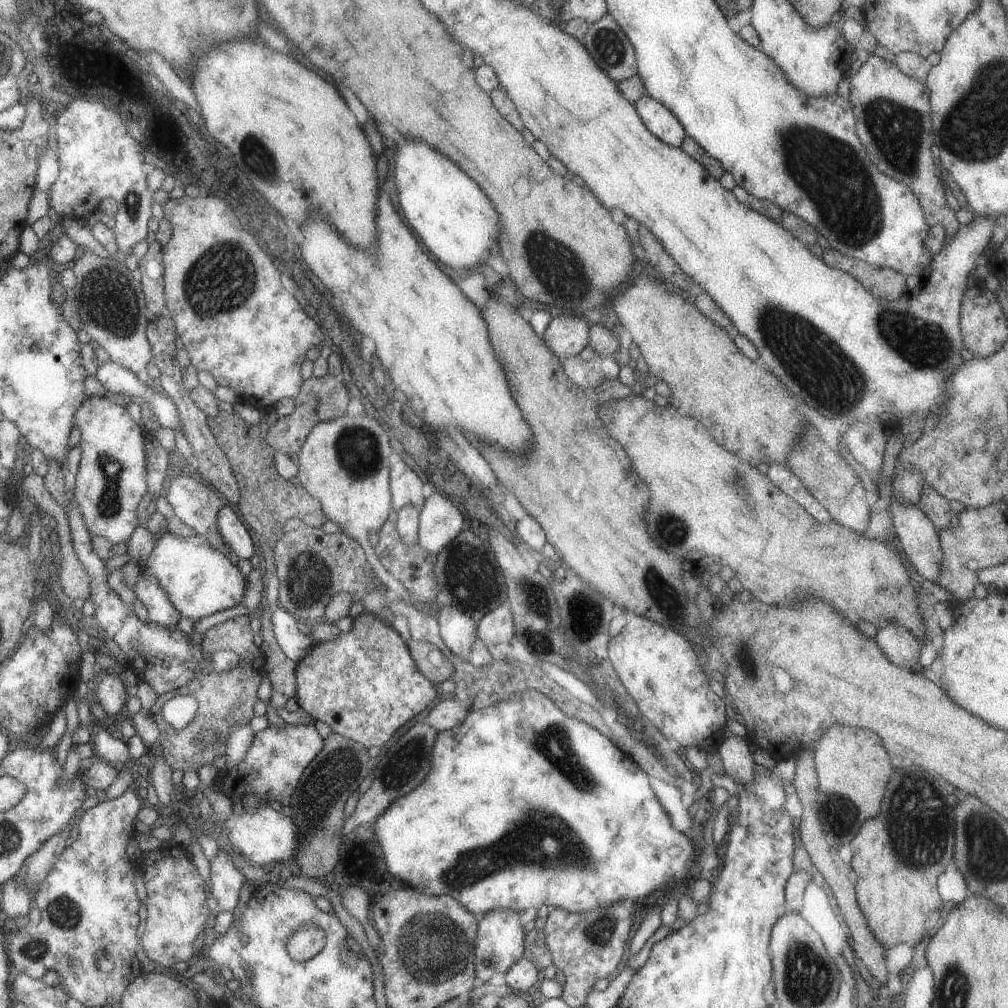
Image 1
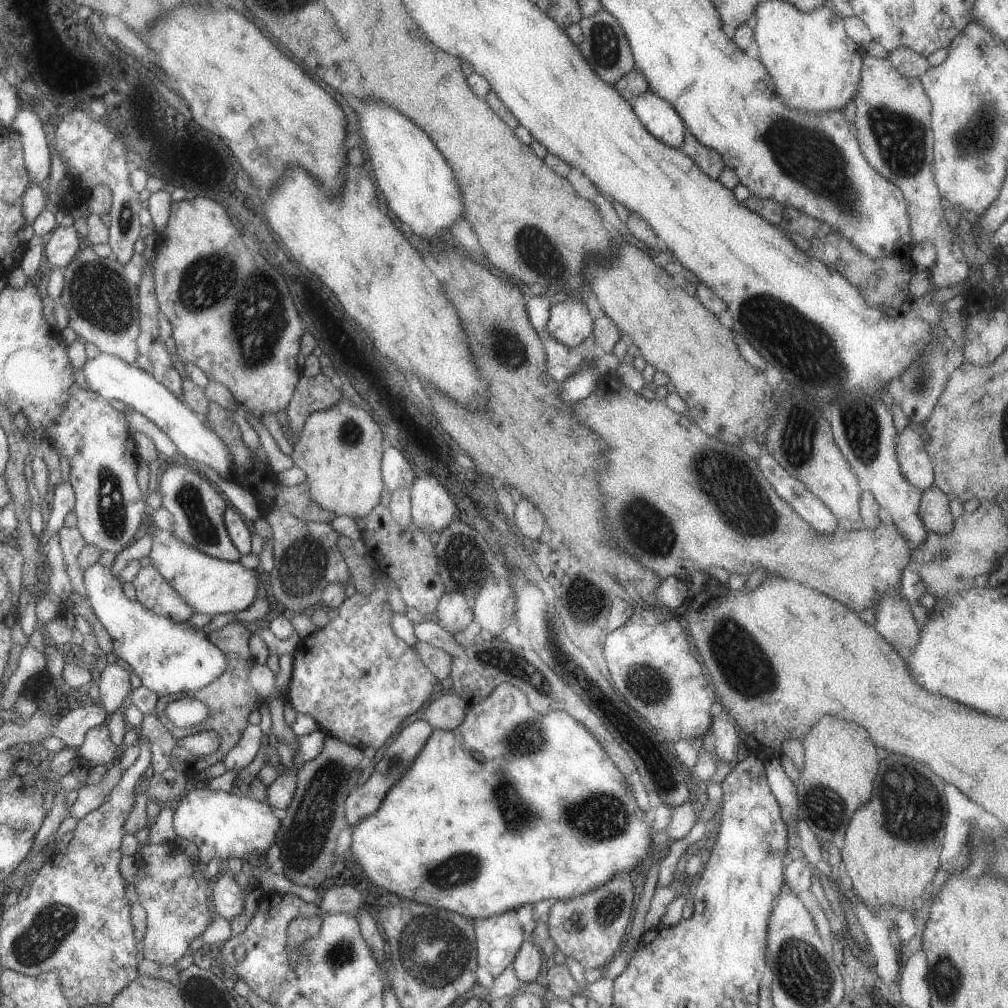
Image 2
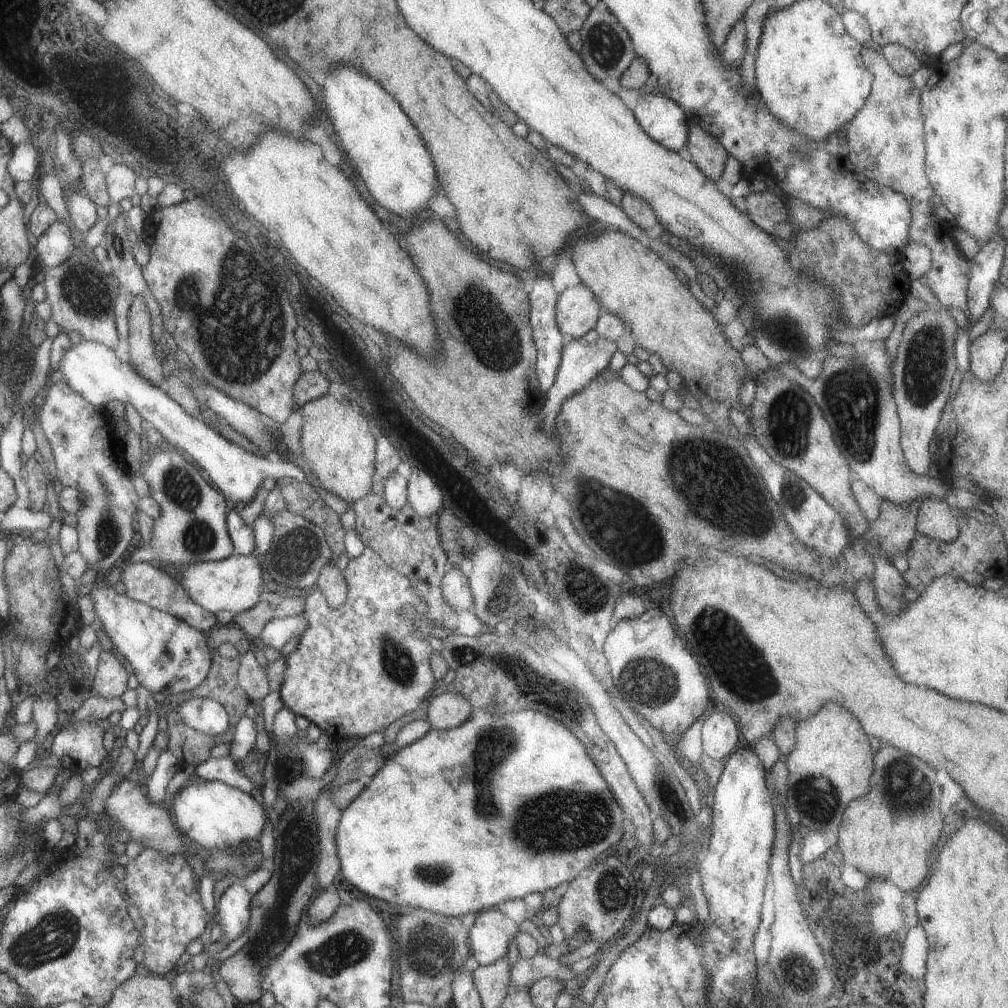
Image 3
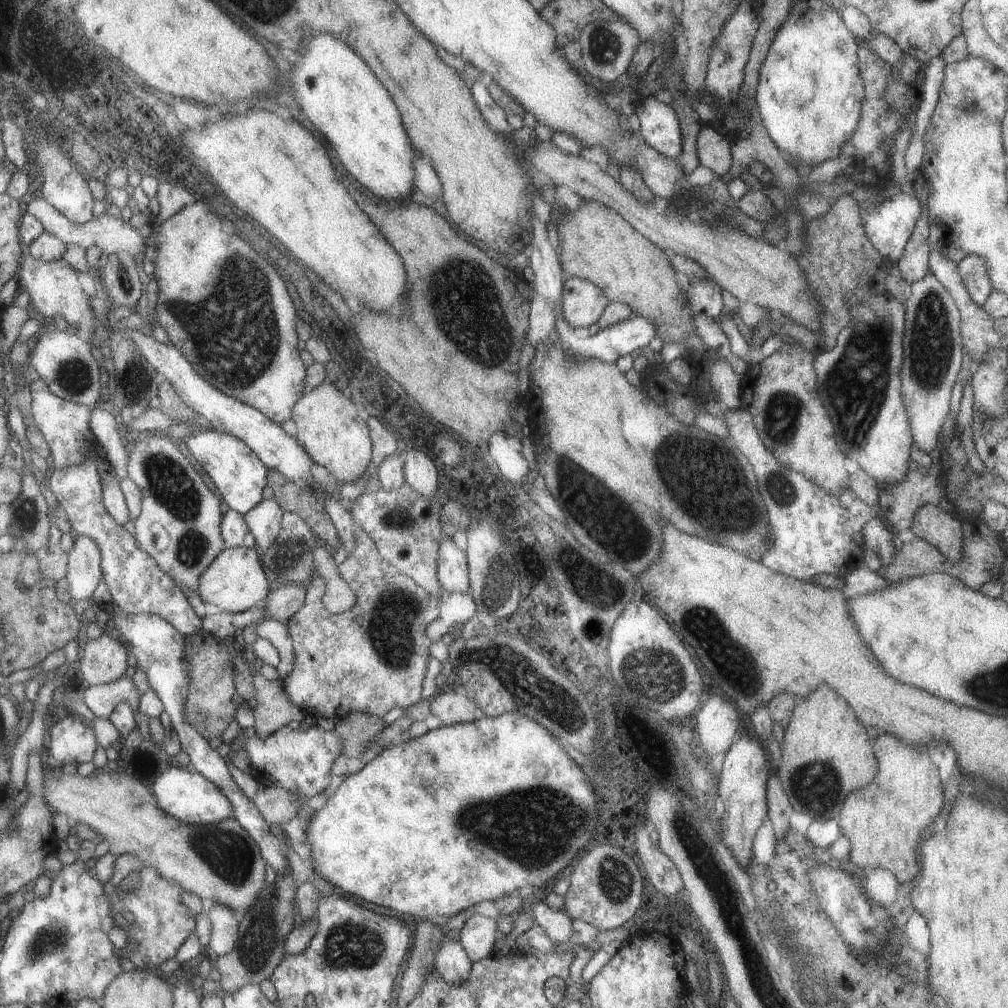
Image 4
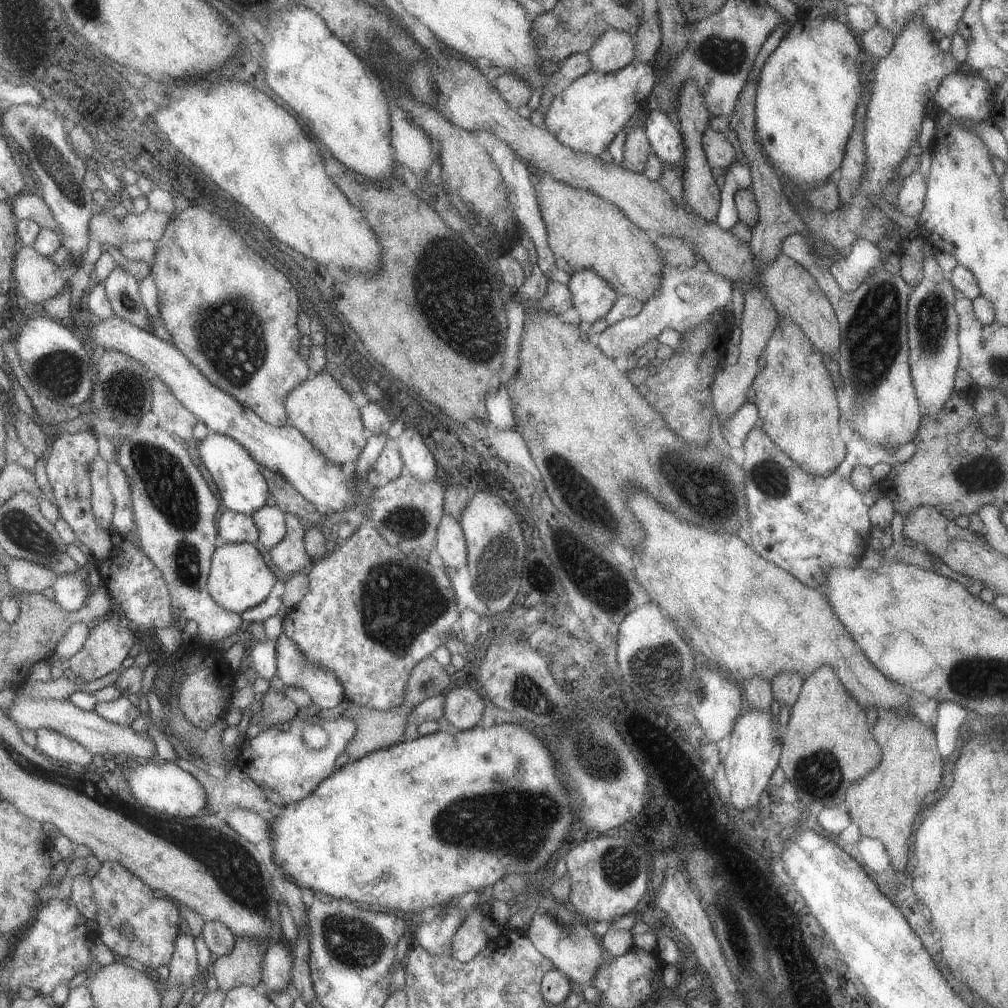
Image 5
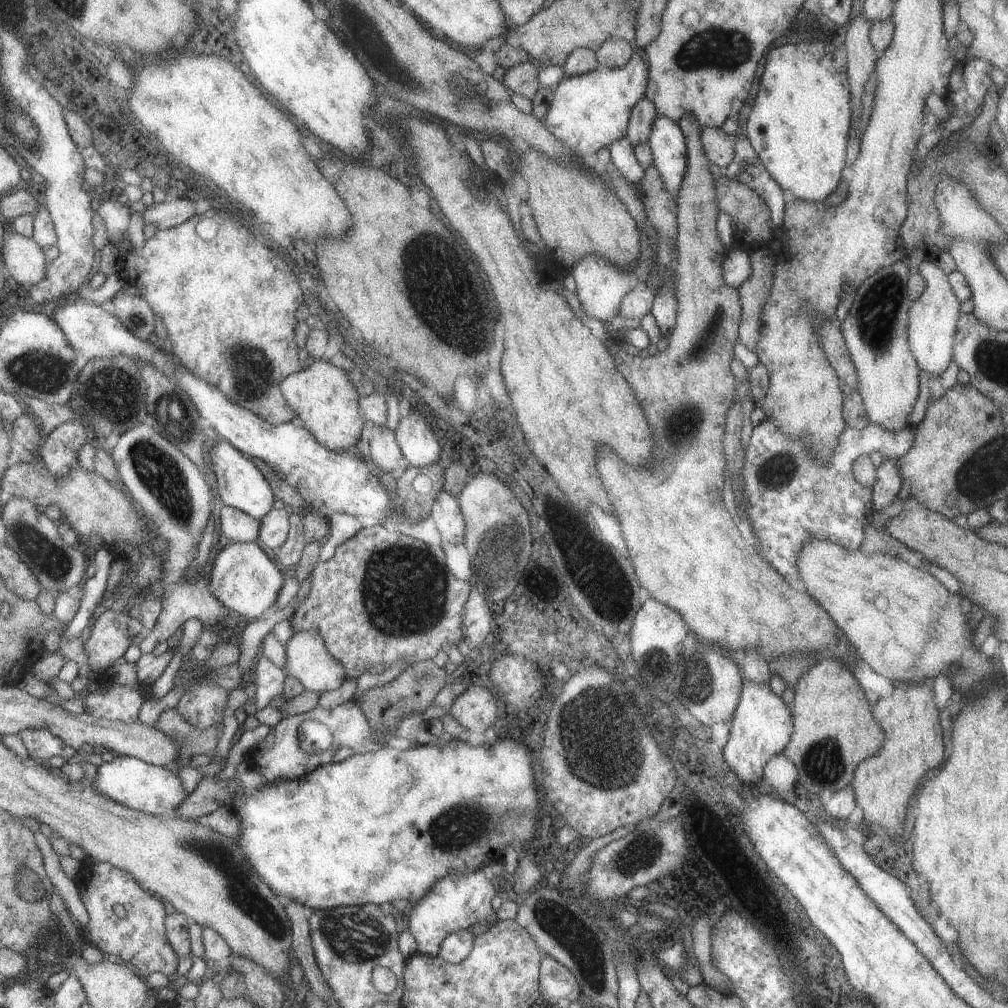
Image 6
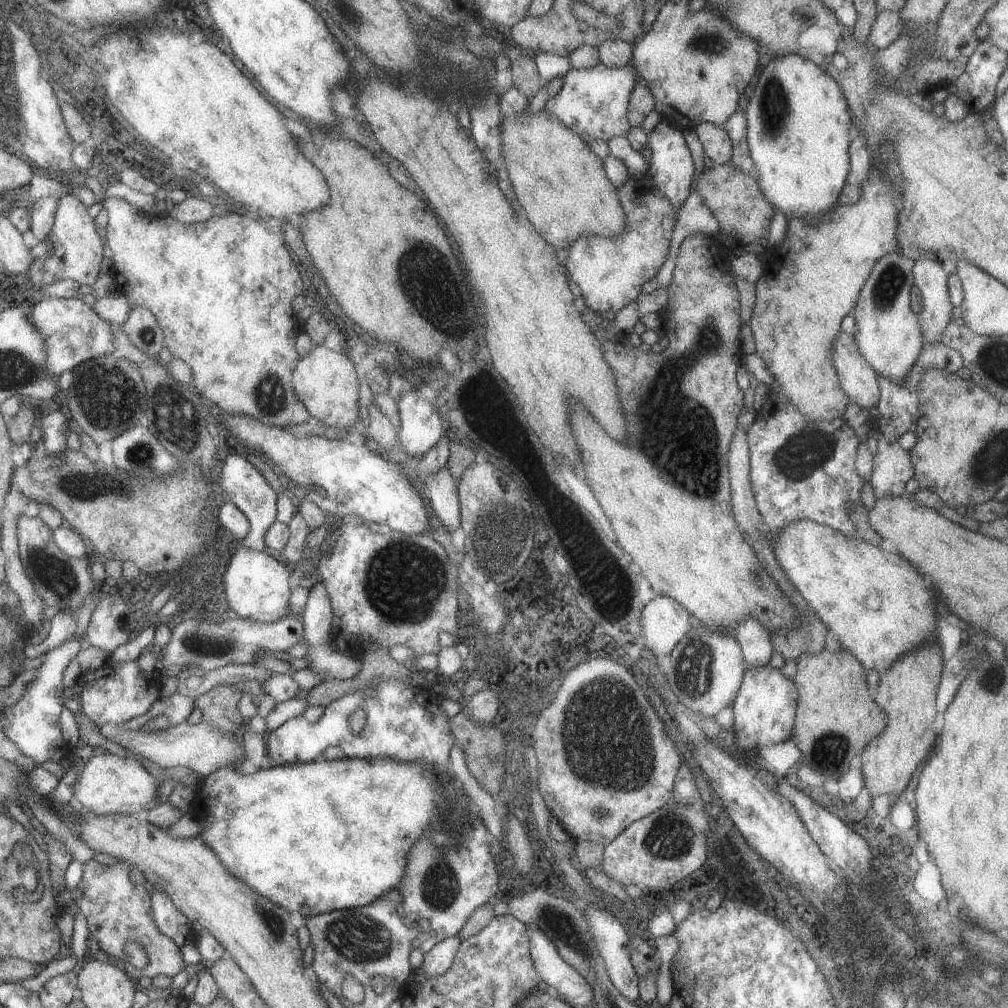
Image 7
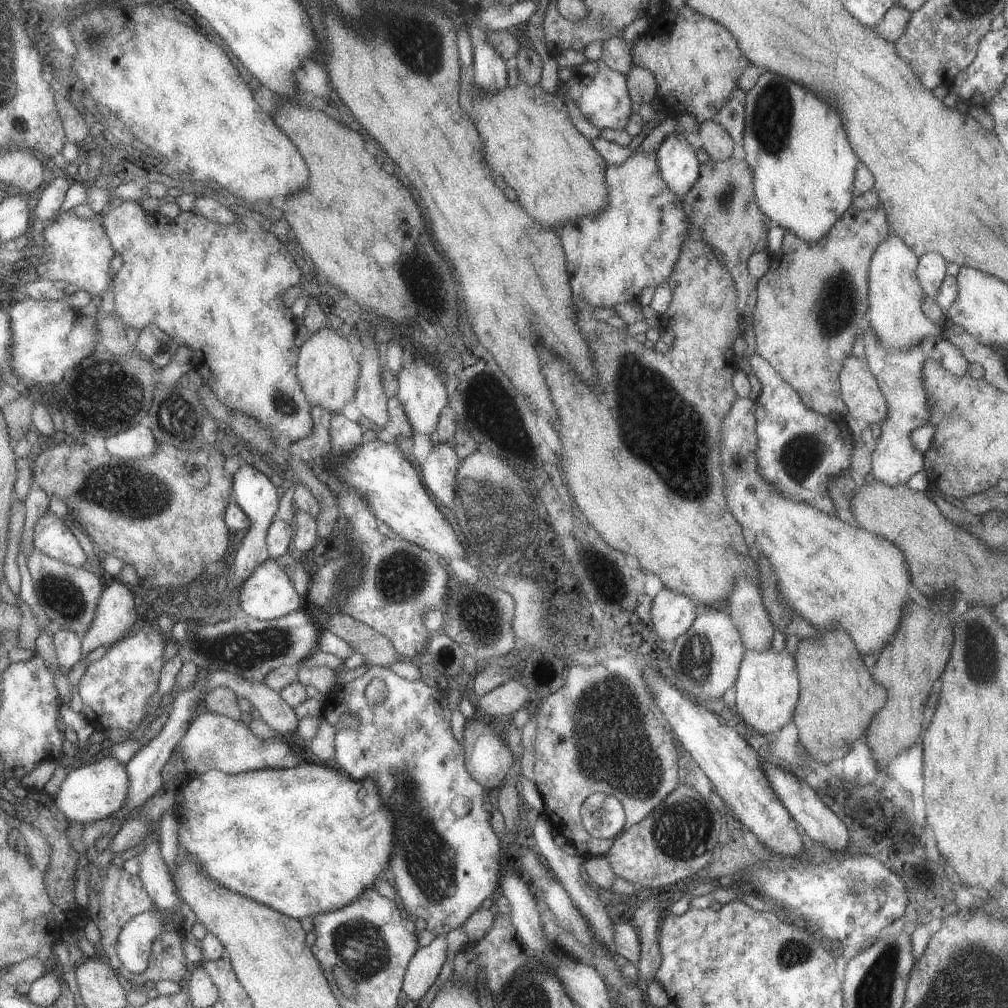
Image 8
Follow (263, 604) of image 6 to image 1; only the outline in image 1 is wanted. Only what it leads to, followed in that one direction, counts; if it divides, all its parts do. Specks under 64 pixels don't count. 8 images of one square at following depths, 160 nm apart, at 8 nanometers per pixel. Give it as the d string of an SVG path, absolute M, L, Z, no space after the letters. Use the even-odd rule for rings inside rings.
M168 530L153 543L153 550L143 563L143 574L148 572L157 577L172 603L180 610L181 617L198 621L243 602L248 587L247 576L237 563L217 550L206 536L182 537Z

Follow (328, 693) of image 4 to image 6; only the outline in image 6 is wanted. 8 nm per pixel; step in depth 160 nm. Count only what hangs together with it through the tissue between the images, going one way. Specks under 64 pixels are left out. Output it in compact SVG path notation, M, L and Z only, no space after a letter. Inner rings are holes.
M385 523L361 527L357 534L334 548L331 558L315 563L309 580L308 594L287 620L293 633L313 629L320 644L341 664L346 678L357 679L377 664L385 670L398 659L406 660L410 666L433 659L437 651L464 640L461 619L469 582L453 577L445 566L441 547L412 539Z

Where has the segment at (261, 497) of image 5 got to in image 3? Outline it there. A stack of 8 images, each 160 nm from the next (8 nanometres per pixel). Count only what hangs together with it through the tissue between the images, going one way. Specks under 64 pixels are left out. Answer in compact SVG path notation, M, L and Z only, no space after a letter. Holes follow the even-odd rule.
M81 339L80 344L73 345L63 353L57 370L61 371L73 390L99 408L113 400L120 401L125 406L132 405L149 426L155 427L162 434L165 444L192 457L192 460L208 473L217 489L235 505L237 502L250 504L265 478L277 480L288 477L295 482L306 480L305 474L297 466L283 462L277 456L256 456L235 442L227 440L221 432L208 426L202 417L193 416L163 387L157 386L141 374L131 361L123 362L115 349L104 344Z

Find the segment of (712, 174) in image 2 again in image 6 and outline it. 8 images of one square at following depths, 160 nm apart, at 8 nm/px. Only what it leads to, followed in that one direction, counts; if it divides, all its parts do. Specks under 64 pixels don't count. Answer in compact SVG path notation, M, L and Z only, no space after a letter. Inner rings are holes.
M702 127L702 149L709 163L725 168L734 157L734 135L727 135L719 127Z

